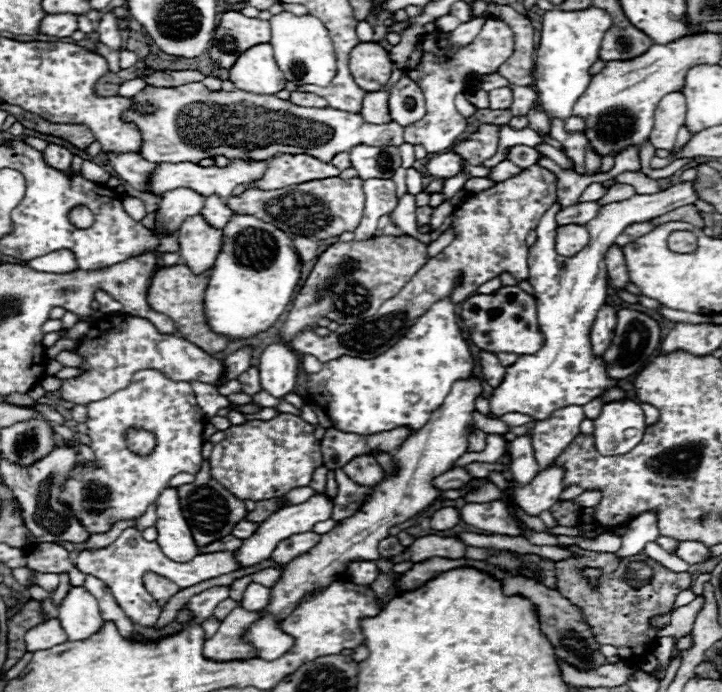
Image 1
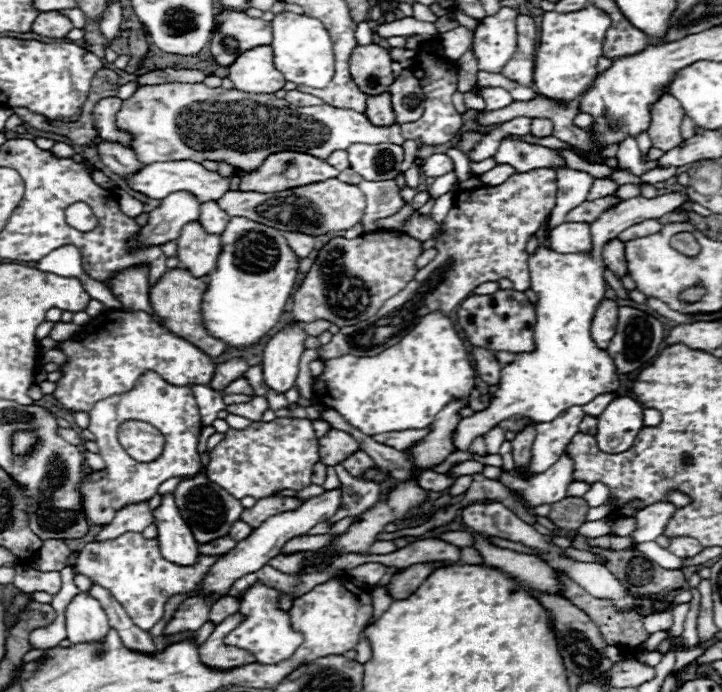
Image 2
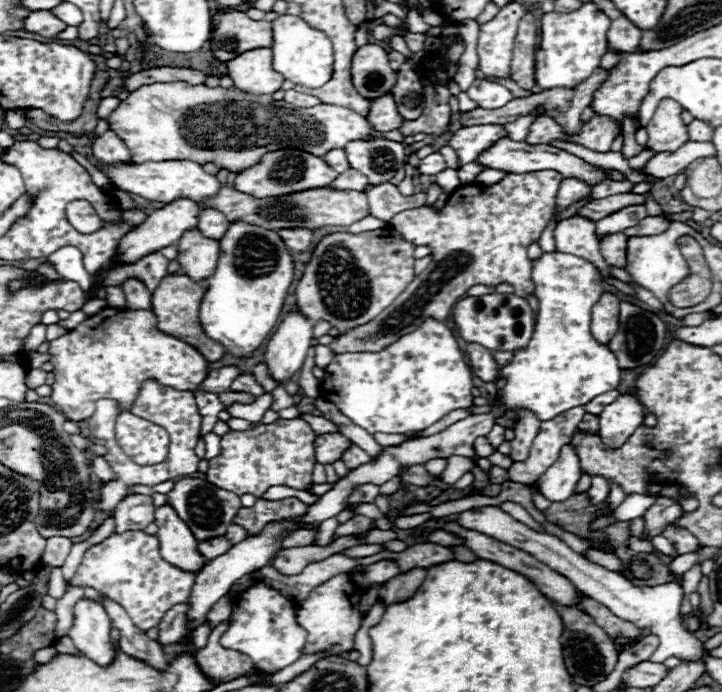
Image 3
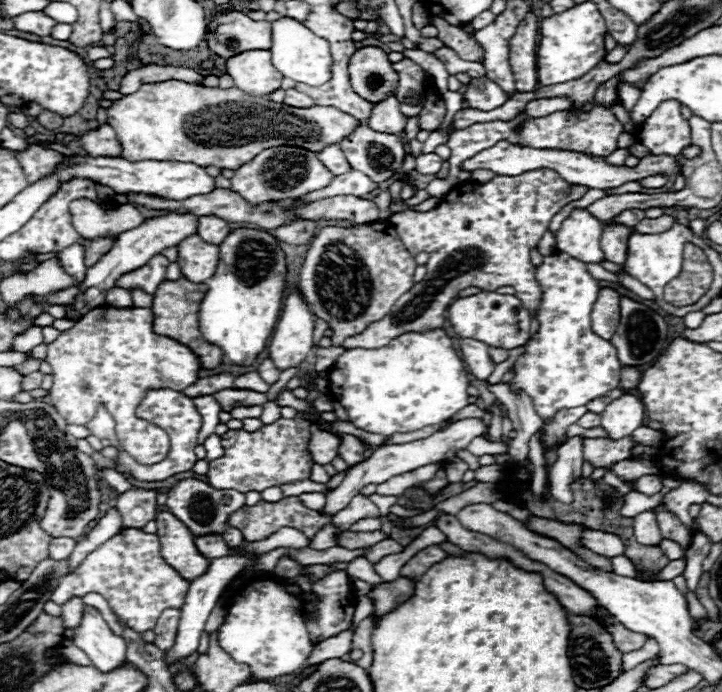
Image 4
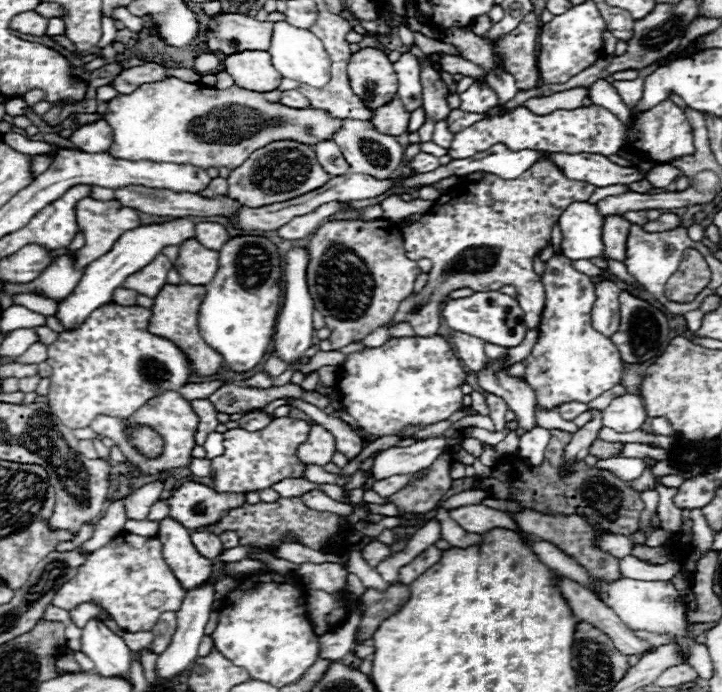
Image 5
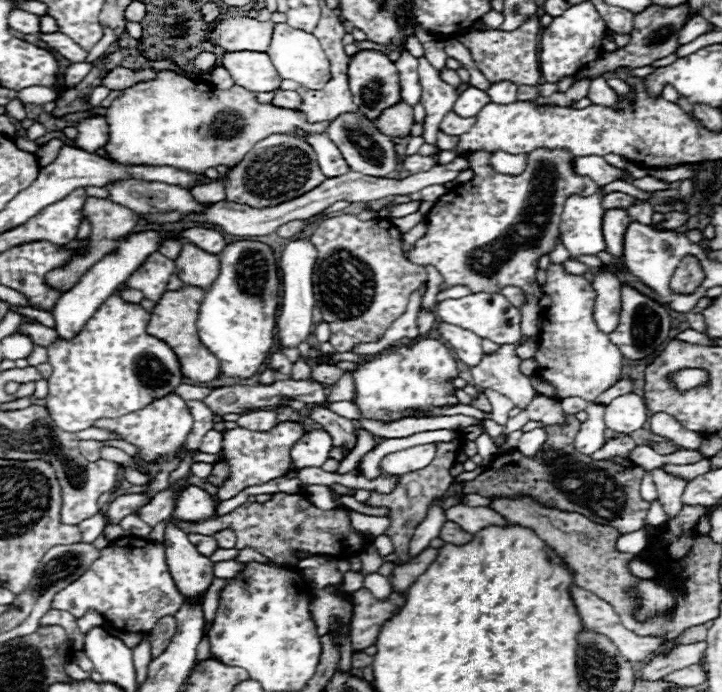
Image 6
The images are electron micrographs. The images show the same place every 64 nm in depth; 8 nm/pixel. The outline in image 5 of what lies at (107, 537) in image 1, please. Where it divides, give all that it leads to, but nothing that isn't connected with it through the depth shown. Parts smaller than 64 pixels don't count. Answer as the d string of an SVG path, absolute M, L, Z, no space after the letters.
M152 482L152 484L146 484L146 486L134 490L132 494L128 494L124 498L126 518L146 520L148 518L148 512L150 512L150 506L158 500L162 488L164 488L162 482Z

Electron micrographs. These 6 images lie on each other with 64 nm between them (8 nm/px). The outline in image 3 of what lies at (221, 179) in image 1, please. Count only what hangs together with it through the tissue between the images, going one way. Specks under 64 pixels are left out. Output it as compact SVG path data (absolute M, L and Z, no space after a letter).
M166 160L166 162L144 162L144 164L120 164L120 166L106 166L100 164L100 170L112 180L112 184L118 190L124 192L134 192L142 198L148 200L158 200L158 202L172 202L174 198L192 198L196 202L202 202L206 198L214 198L222 184L214 174L204 172L204 168L196 162L190 160Z

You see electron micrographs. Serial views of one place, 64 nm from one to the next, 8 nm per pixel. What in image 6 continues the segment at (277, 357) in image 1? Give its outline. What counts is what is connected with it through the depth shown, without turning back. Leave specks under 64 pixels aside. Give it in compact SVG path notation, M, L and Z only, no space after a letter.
M308 238L290 242L280 256L280 272L282 272L282 310L276 322L278 328L278 344L284 348L298 348L298 344L306 342L312 334L312 308L314 308L314 292L312 292L312 268L316 262L316 248Z

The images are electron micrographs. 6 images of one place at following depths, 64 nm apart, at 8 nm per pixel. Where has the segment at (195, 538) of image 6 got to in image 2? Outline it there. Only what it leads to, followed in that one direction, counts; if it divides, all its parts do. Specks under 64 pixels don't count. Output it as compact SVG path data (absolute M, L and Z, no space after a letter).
M224 536L224 538L218 538L218 540L212 540L208 544L200 544L200 554L204 556L220 556L220 554L226 554L230 552L238 542L232 542L232 538Z

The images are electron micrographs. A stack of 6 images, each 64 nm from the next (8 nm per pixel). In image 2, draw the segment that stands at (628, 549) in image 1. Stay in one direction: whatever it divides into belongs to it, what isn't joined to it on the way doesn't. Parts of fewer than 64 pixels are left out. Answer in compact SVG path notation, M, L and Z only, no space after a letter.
M658 502L654 506L648 506L648 508L640 510L634 516L636 530L630 534L634 544L656 540L664 532L666 522L672 514L674 514L674 506L670 502Z

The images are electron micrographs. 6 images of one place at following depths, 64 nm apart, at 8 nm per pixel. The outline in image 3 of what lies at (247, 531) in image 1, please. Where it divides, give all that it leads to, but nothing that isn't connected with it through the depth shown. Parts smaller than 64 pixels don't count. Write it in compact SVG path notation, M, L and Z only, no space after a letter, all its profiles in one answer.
M232 524L232 526L228 526L228 534L226 534L226 538L228 538L232 544L238 544L238 542L242 542L242 540L248 538L248 532L246 532L242 526Z

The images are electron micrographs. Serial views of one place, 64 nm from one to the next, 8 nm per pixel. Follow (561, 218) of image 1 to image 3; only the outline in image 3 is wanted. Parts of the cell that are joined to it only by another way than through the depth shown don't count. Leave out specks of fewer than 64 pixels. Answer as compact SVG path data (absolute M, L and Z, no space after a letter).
M616 194L616 196L608 196L608 198L602 198L602 200L592 200L588 202L584 208L580 208L576 212L576 216L584 216L584 218L590 218L590 220L600 220L624 206L632 206L632 204L642 204L644 202L644 196L642 194Z

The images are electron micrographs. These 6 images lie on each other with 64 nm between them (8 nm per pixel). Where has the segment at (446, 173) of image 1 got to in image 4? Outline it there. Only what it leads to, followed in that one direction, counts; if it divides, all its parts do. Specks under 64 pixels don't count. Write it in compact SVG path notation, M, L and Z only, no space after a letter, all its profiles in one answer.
M420 154L416 158L416 170L420 174L436 174L442 168L442 158L438 154Z

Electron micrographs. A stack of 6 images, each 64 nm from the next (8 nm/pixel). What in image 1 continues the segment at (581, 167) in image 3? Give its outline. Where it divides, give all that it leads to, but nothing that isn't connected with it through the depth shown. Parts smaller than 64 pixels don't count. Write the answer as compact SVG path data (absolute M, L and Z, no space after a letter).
M514 146L508 154L508 160L512 160L514 164L518 164L520 168L528 168L532 164L536 164L540 152L536 152L534 148L530 146Z

